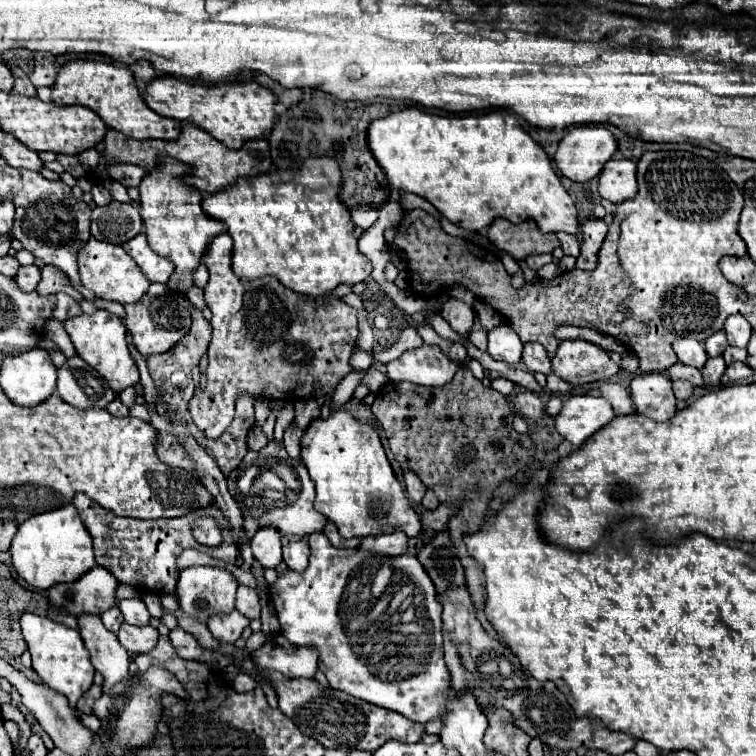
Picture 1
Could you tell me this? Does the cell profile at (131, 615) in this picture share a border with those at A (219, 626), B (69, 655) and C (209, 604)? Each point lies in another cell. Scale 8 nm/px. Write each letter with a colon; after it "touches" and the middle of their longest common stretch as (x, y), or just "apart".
A: apart
B: apart
C: apart

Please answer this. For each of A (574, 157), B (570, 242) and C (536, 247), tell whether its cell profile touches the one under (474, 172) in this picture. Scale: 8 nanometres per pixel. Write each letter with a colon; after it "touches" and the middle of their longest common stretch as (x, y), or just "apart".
A: touches (556, 169)
B: touches (567, 232)
C: touches (520, 222)

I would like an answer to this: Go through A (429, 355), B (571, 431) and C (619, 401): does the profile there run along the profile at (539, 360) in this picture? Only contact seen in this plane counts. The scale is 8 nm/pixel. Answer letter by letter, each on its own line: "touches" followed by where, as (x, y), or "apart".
A: apart
B: apart
C: apart

